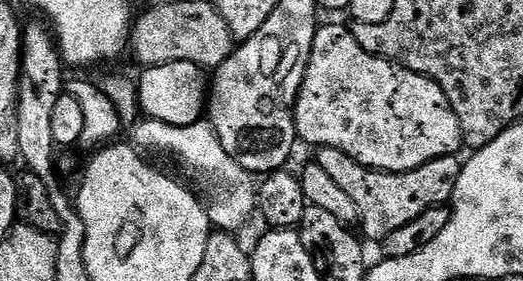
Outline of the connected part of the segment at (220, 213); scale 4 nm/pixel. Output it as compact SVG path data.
M103 71L95 79L95 84L79 79L66 84L66 94L69 94L80 102L82 111L84 111L84 132L82 134L81 145L87 147L99 147L111 140L114 140L121 127L121 118L125 122L131 123L135 118L139 118L131 127L130 142L136 148L156 147L159 151L168 151L171 155L176 155L183 163L188 163L209 186L215 187L211 191L211 203L207 207L207 215L211 219L212 228L220 231L230 231L239 233L239 230L246 225L257 211L257 183L250 171L247 171L241 165L237 165L237 161L233 161L233 157L229 157L229 153L225 153L225 149L221 145L221 141L217 137L217 133L211 128L211 122L207 119L197 121L195 124L185 125L169 125L165 121L150 119L148 117L140 117L141 110L139 105L139 97L137 94L137 83L134 78L132 80L127 75L118 75L115 71Z

